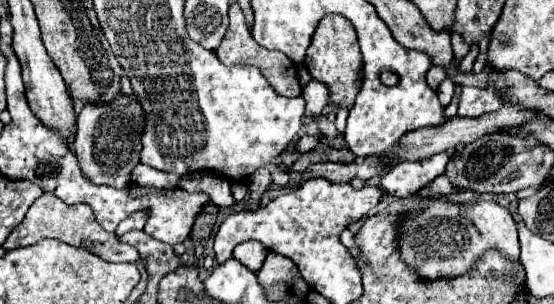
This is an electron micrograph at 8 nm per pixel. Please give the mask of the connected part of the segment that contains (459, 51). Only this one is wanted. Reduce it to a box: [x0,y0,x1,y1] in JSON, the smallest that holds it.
[451,33,470,59]

